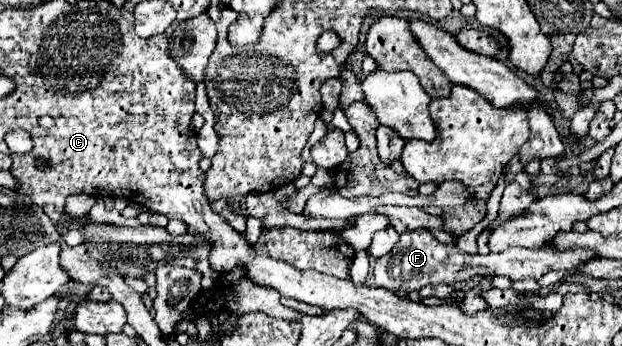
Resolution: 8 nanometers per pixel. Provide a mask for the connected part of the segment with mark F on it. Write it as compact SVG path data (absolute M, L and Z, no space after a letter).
M415 229L401 233L399 241L395 243L395 249L387 253L387 257L381 257L375 263L385 263L385 289L391 291L419 291L425 285L445 283L453 285L457 281L473 281L475 277L493 277L493 275L505 275L509 279L541 279L549 271L563 271L563 275L569 275L573 269L579 269L579 265L585 265L587 261L595 259L597 255L591 249L569 249L560 251L551 247L543 247L537 250L513 247L503 253L489 253L489 255L467 255L461 253L455 245L443 245L439 243L429 229Z

